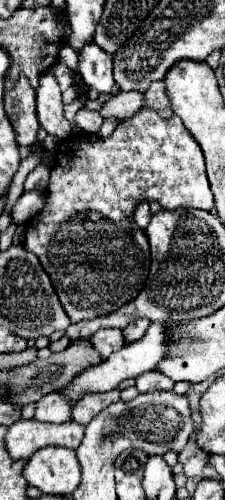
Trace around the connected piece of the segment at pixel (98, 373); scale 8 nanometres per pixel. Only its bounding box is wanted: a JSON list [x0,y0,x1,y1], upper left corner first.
[66,322,168,404]

